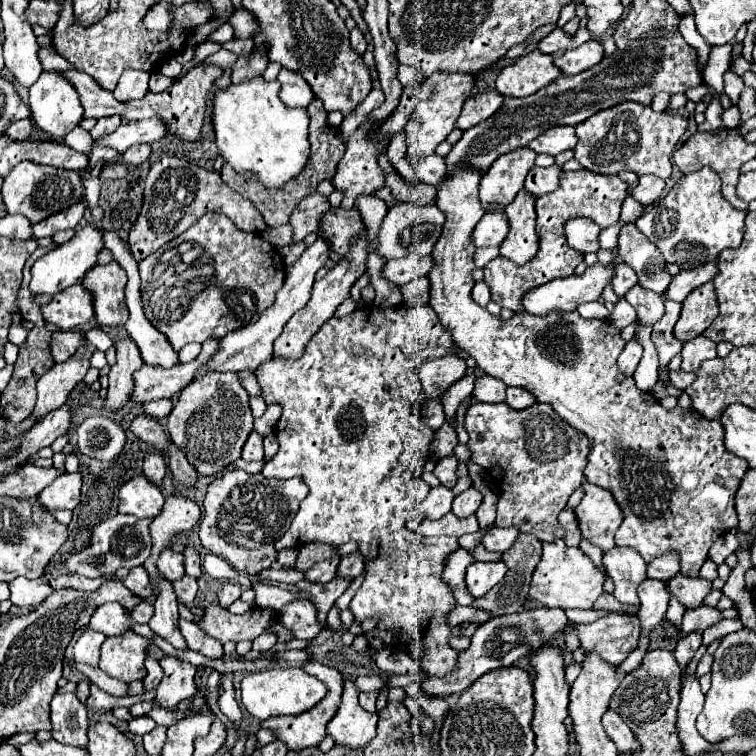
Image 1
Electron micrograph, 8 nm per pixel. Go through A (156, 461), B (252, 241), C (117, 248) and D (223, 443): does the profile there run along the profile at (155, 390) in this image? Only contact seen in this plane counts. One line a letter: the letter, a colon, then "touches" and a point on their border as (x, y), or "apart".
A: apart
B: touches (209, 338)
C: touches (159, 365)
D: touches (187, 384)

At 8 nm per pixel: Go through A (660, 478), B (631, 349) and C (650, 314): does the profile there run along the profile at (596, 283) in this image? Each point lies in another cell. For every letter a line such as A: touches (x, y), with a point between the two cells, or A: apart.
A: touches (548, 314)
B: apart
C: apart

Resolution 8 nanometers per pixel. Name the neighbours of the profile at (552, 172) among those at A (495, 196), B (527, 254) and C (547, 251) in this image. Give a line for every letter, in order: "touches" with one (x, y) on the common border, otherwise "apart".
A: touches (526, 175)
B: touches (529, 192)
C: touches (553, 190)

